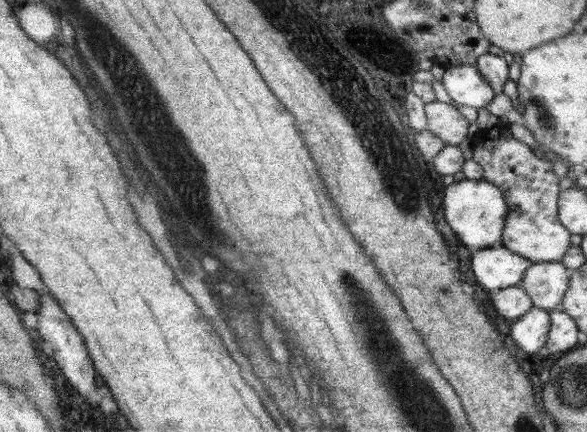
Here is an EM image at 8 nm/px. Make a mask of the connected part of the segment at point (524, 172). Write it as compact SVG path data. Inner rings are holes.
M507 127L499 129L499 137L493 143L493 137L487 137L483 145L474 146L472 149L472 160L482 169L482 179L492 182L497 189L503 191L508 206L508 213L504 222L503 235L499 244L513 253L520 254L522 258L528 258L531 263L537 262L560 262L564 253L568 251L569 230L565 229L559 221L559 206L556 204L559 199L559 180L551 171L551 162L537 159L529 147L515 141Z

